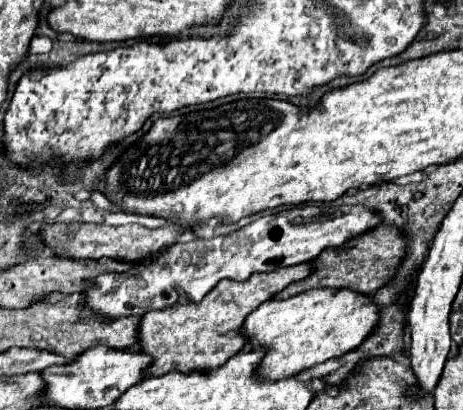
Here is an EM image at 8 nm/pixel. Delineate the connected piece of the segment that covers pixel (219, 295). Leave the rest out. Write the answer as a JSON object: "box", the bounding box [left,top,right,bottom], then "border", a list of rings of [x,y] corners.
{"box":[139,264,313,376],"border":[[[297,264],[289,268],[277,268],[265,274],[253,274],[245,282],[237,280],[221,280],[217,288],[213,288],[205,300],[197,304],[189,304],[189,300],[181,300],[181,304],[173,304],[169,310],[147,312],[141,318],[139,326],[139,346],[141,352],[153,356],[153,364],[149,366],[149,376],[163,376],[167,372],[195,372],[195,370],[211,370],[225,364],[231,356],[241,352],[247,346],[245,334],[241,326],[245,316],[253,312],[259,304],[279,294],[289,284],[307,278],[313,272],[313,264]]]}

